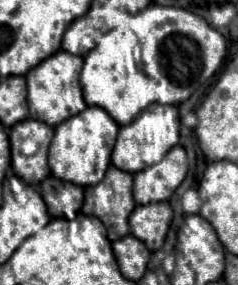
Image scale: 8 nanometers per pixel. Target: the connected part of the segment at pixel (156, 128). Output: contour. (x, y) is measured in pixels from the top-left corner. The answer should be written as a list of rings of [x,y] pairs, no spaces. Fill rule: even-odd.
[[[153,104],[153,108],[147,108],[141,116],[137,116],[137,120],[133,120],[133,124],[121,126],[117,144],[111,154],[111,162],[129,174],[135,174],[141,168],[147,168],[149,164],[157,164],[157,160],[161,160],[165,156],[165,152],[169,152],[169,148],[173,148],[177,142],[179,142],[177,106]]]

